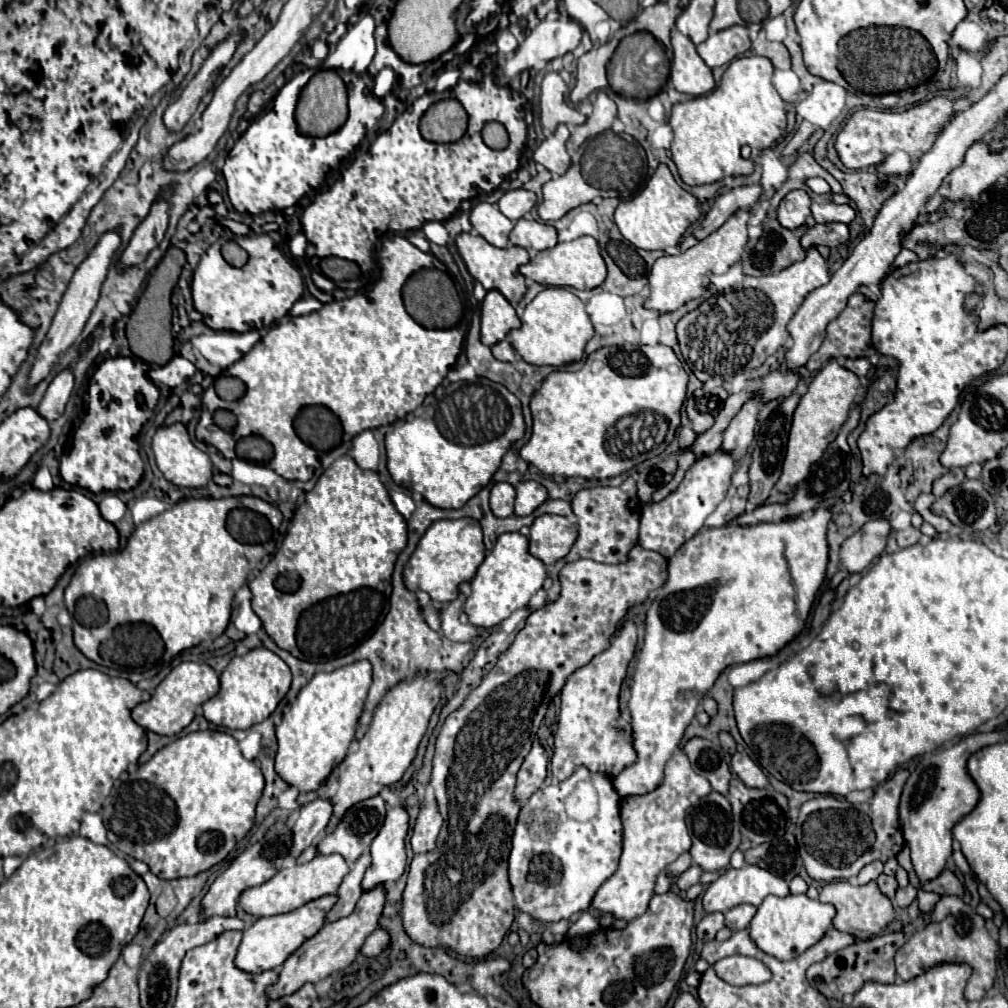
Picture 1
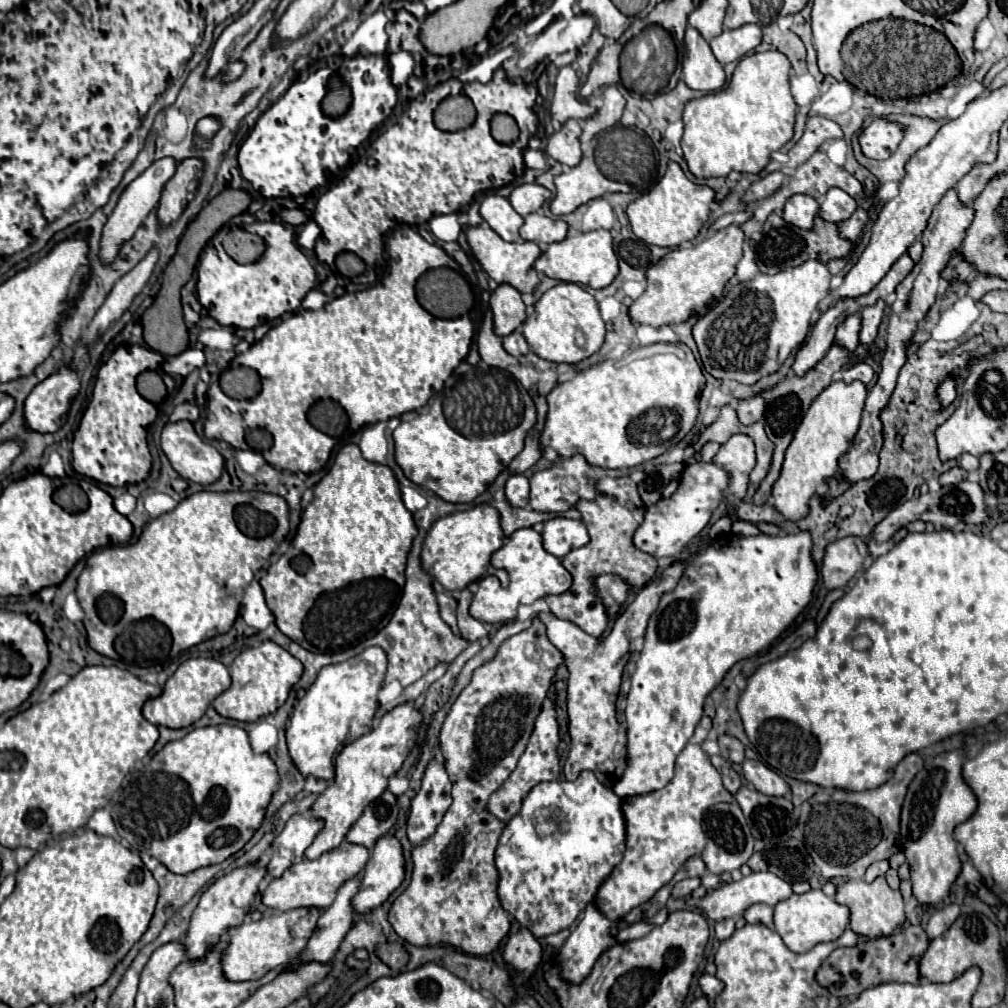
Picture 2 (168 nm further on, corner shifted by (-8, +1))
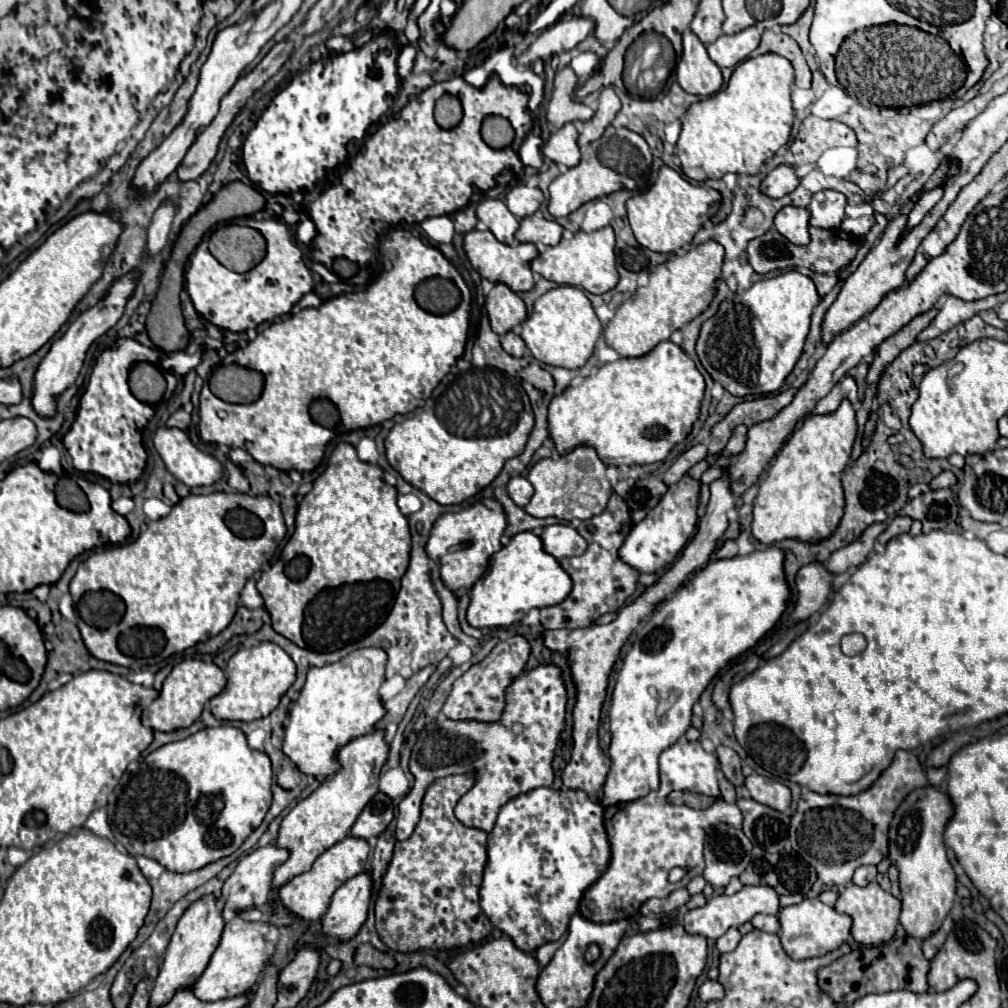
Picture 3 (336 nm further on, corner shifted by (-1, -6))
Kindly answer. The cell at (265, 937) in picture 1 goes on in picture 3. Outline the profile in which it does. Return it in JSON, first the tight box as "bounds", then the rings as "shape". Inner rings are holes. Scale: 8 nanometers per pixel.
{"bounds":[194,916,280,1002],"shape":[[[234,916],[224,932],[222,940],[216,948],[216,952],[210,958],[208,968],[200,976],[200,980],[194,984],[196,996],[206,1002],[222,1000],[222,998],[232,998],[236,994],[248,992],[256,986],[260,980],[264,968],[270,964],[278,950],[278,940],[280,940],[280,930],[268,922],[244,922],[240,916]]]}

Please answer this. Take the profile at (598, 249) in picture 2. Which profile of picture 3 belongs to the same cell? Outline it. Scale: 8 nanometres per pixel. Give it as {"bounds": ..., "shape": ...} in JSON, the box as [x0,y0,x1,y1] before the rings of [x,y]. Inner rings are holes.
{"bounds":[532,226,618,294],"shape":[[[610,226],[596,232],[576,232],[572,240],[560,240],[556,246],[548,246],[532,260],[532,270],[542,274],[546,280],[556,284],[568,284],[576,288],[584,288],[592,294],[604,294],[618,284],[616,258],[614,258],[614,232]]]}

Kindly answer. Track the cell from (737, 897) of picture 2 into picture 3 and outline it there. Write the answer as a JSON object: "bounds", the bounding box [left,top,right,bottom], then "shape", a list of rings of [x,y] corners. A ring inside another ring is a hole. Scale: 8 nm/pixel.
{"bounds":[684,886,780,938],"shape":[[[744,886],[740,892],[726,896],[714,896],[710,898],[702,908],[694,908],[688,910],[684,916],[684,928],[690,934],[702,934],[706,938],[720,938],[728,928],[738,928],[744,922],[748,922],[754,914],[778,914],[780,910],[780,898],[776,894],[776,890],[772,890],[770,886]]]}

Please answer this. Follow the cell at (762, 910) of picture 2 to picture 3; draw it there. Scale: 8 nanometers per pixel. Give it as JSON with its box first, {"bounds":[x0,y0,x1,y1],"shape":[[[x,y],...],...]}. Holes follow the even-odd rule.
{"bounds":[750,914,780,932],"shape":[[[756,914],[750,922],[752,922],[752,926],[754,926],[754,928],[764,930],[764,932],[778,932],[778,930],[780,930],[780,924],[778,924],[778,918],[776,918],[776,916]]]}

